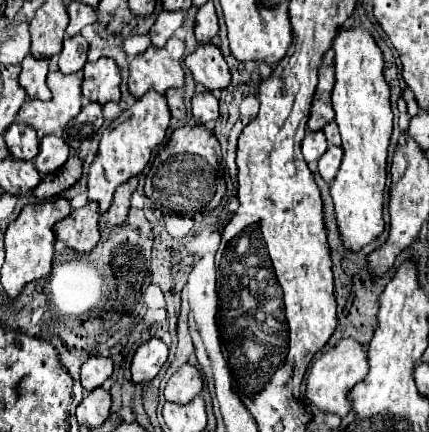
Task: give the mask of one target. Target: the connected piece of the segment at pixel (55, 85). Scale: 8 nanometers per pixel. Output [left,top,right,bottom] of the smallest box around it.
[19,71,81,137]

